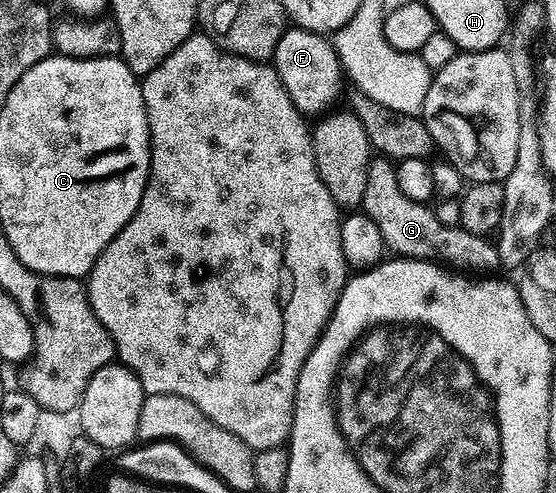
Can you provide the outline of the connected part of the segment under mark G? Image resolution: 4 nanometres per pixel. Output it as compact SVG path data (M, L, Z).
M381 155L373 156L366 171L366 195L362 211L374 219L389 254L400 259L434 261L472 275L484 275L487 269L501 268L496 246L488 237L474 235L456 223L443 225L428 208L425 202L406 199L406 195L402 195L398 188L396 167L391 160Z

